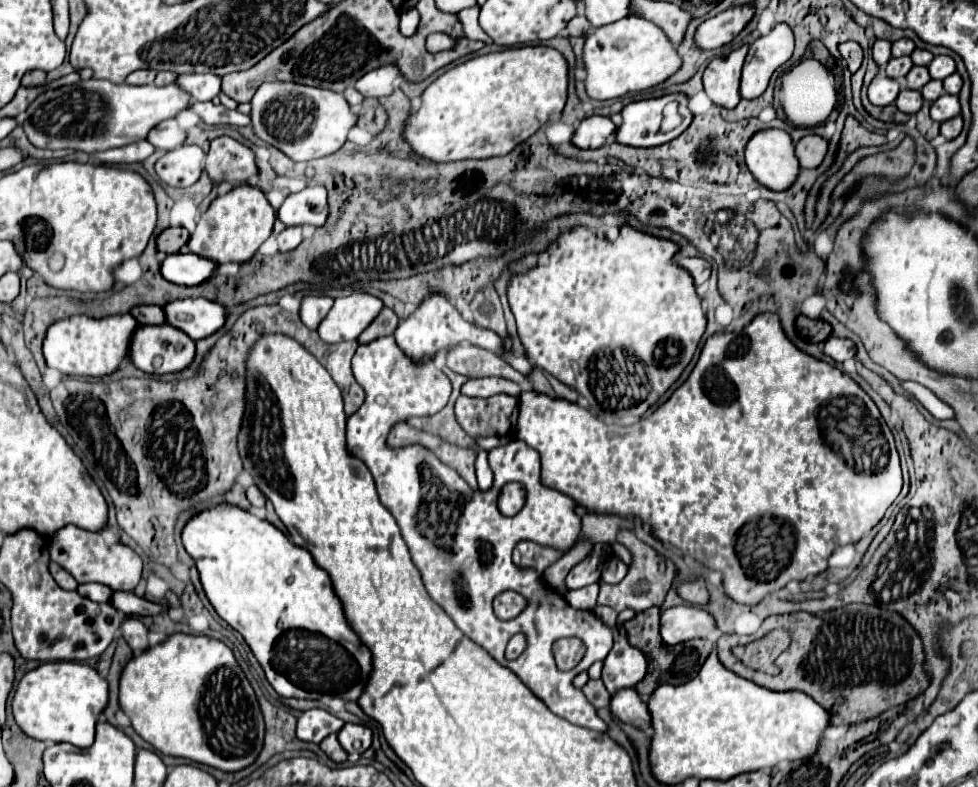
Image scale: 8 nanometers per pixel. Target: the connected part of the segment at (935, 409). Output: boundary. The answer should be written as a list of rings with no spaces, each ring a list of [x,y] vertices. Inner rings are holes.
[[[901,382],[901,386],[903,386],[903,390],[905,390],[907,394],[915,396],[937,420],[953,418],[953,410],[951,410],[945,402],[941,402],[935,394],[931,394],[925,386],[919,386],[917,382]]]

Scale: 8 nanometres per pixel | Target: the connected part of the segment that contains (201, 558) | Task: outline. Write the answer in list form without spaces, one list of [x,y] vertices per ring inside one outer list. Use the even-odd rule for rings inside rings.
[[[229,504],[213,506],[193,516],[183,528],[183,546],[197,564],[209,602],[217,614],[245,638],[279,696],[309,700],[341,696],[343,700],[359,700],[373,670],[373,656],[351,628],[331,578],[315,564],[309,550],[293,544],[267,520]]]

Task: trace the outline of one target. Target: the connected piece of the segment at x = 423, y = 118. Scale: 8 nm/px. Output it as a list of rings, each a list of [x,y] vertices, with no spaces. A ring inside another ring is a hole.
[[[517,46],[499,52],[469,58],[437,80],[421,94],[421,108],[407,116],[401,138],[409,148],[433,162],[453,162],[467,158],[495,158],[509,154],[515,146],[531,138],[549,118],[551,112],[561,112],[567,100],[567,62],[561,52],[549,46]]]

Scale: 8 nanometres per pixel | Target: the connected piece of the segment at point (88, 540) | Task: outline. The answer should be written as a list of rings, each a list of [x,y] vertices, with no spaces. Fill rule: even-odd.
[[[71,524],[59,528],[51,536],[49,554],[51,554],[51,562],[65,568],[79,584],[99,582],[99,584],[107,584],[113,590],[133,590],[141,580],[143,562],[129,546],[125,546],[123,542],[109,546],[99,532],[89,532]]]

